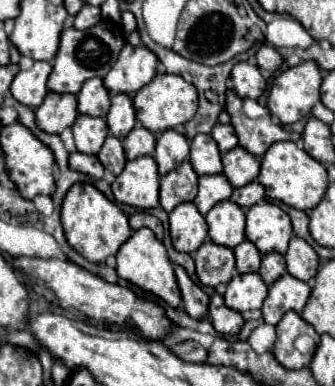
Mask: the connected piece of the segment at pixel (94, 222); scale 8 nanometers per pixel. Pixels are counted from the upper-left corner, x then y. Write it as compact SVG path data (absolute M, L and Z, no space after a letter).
M77 183L75 187L71 187L63 201L61 223L67 243L91 263L105 263L105 259L109 255L115 255L133 233L125 213L89 183Z

